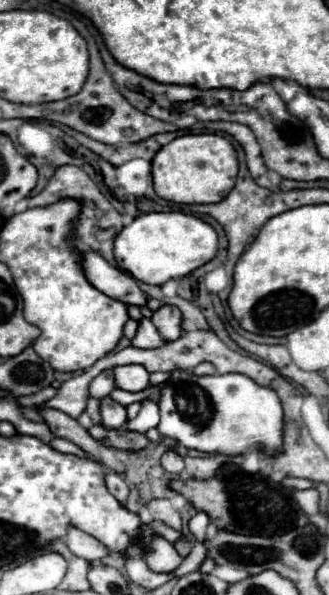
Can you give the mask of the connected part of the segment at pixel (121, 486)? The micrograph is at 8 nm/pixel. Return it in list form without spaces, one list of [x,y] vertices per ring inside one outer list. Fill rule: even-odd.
[[[110,471],[110,473],[106,475],[106,487],[108,487],[108,491],[110,491],[122,505],[126,503],[126,497],[128,497],[128,485],[124,483],[122,475]]]

